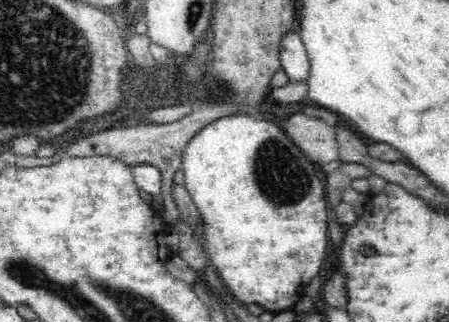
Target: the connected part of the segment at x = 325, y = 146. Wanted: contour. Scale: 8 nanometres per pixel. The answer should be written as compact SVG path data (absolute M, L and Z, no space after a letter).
M298 112L289 117L283 128L309 160L324 165L340 158L335 127L326 122Z

